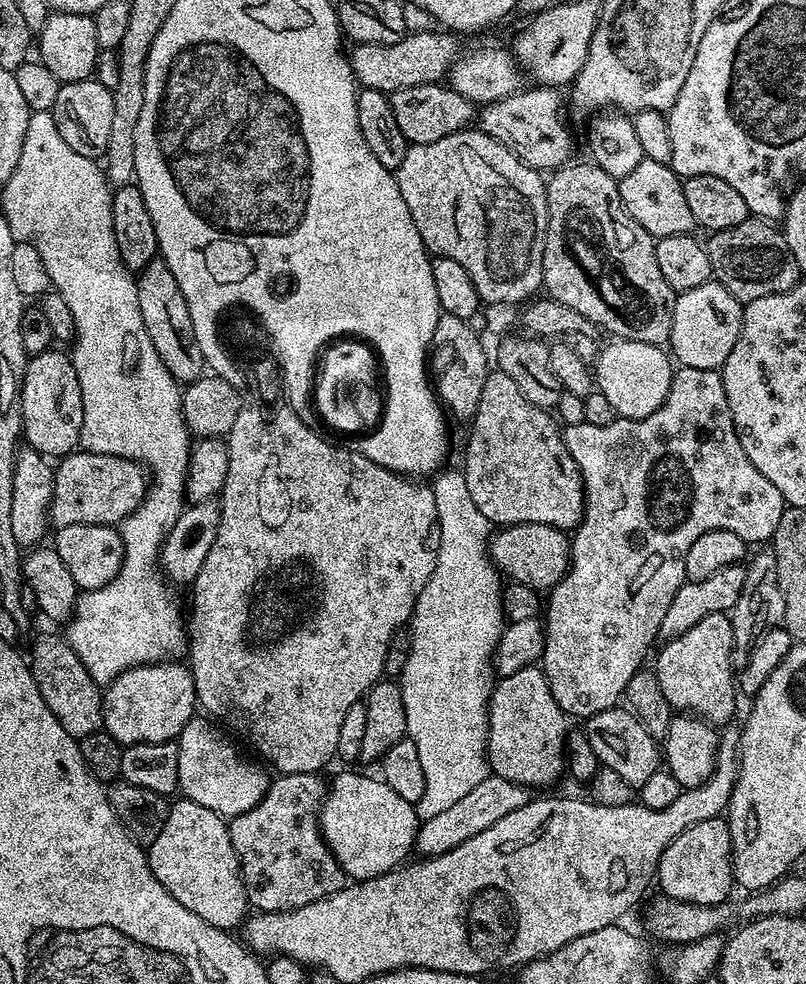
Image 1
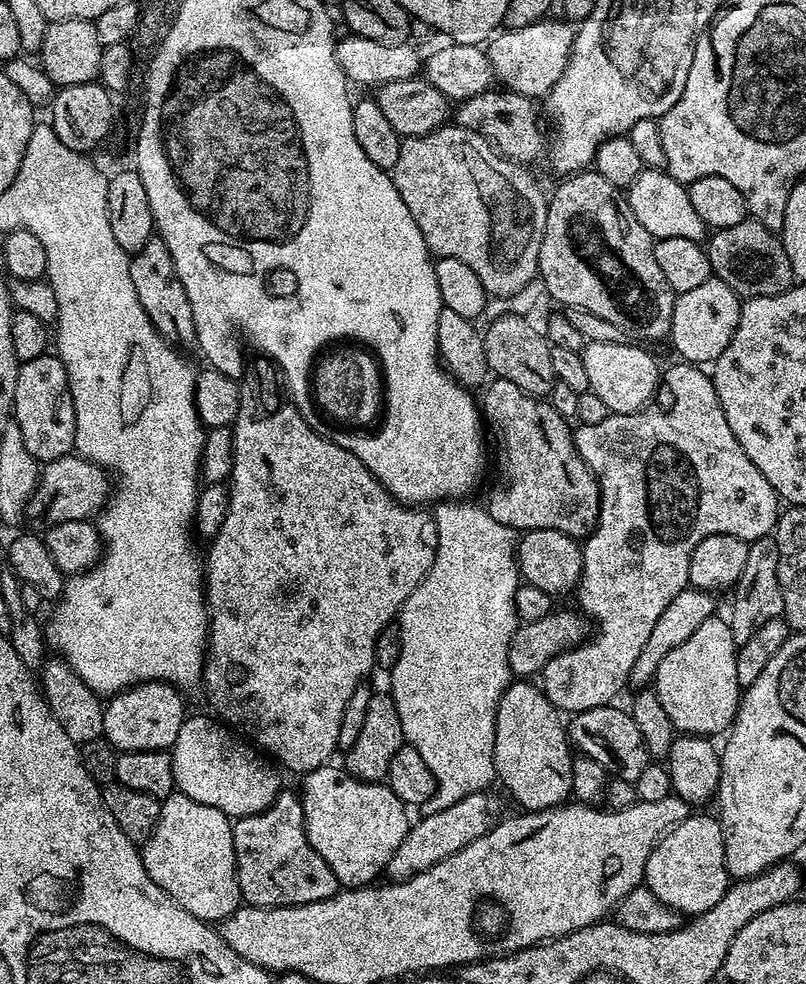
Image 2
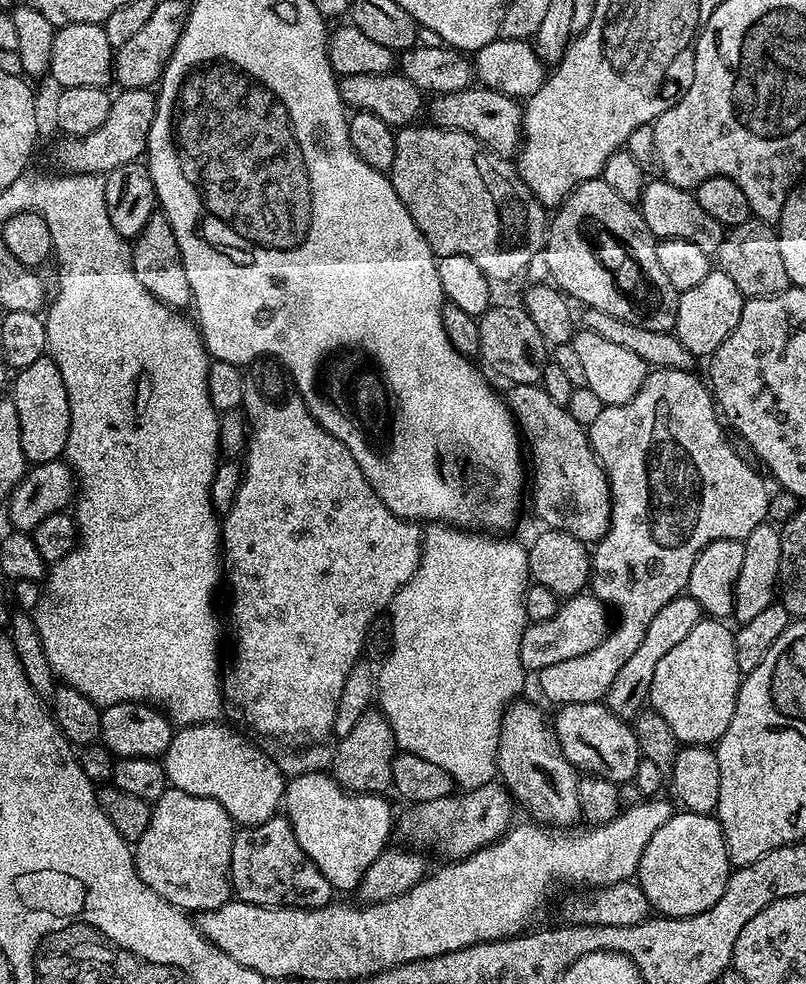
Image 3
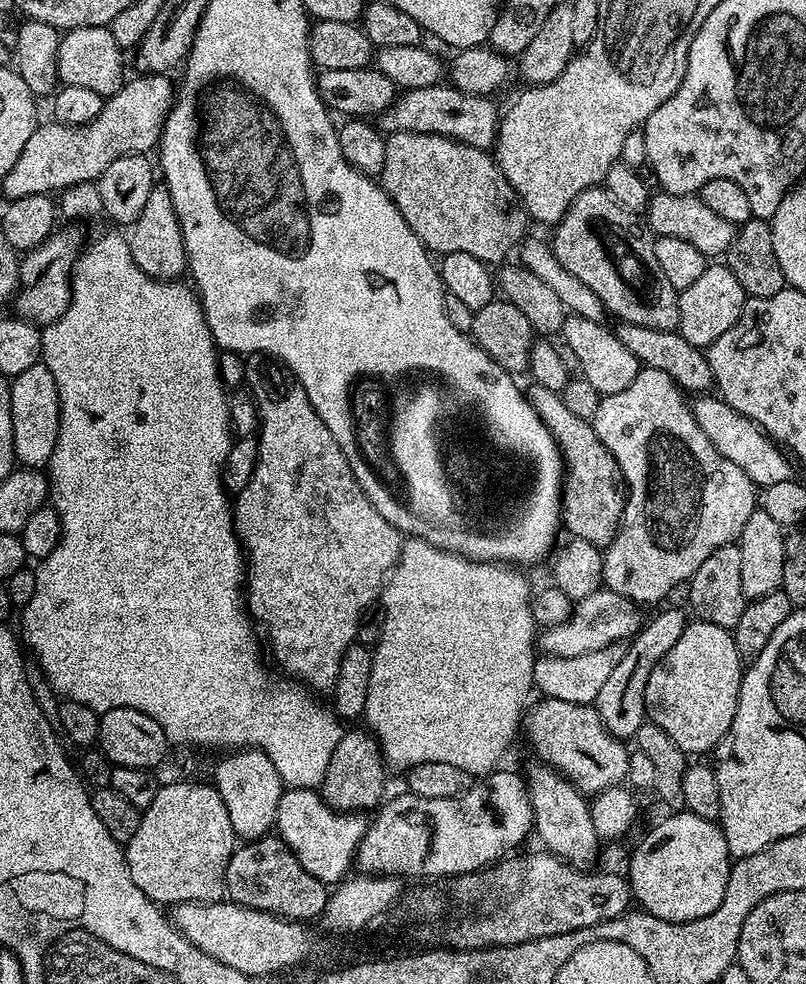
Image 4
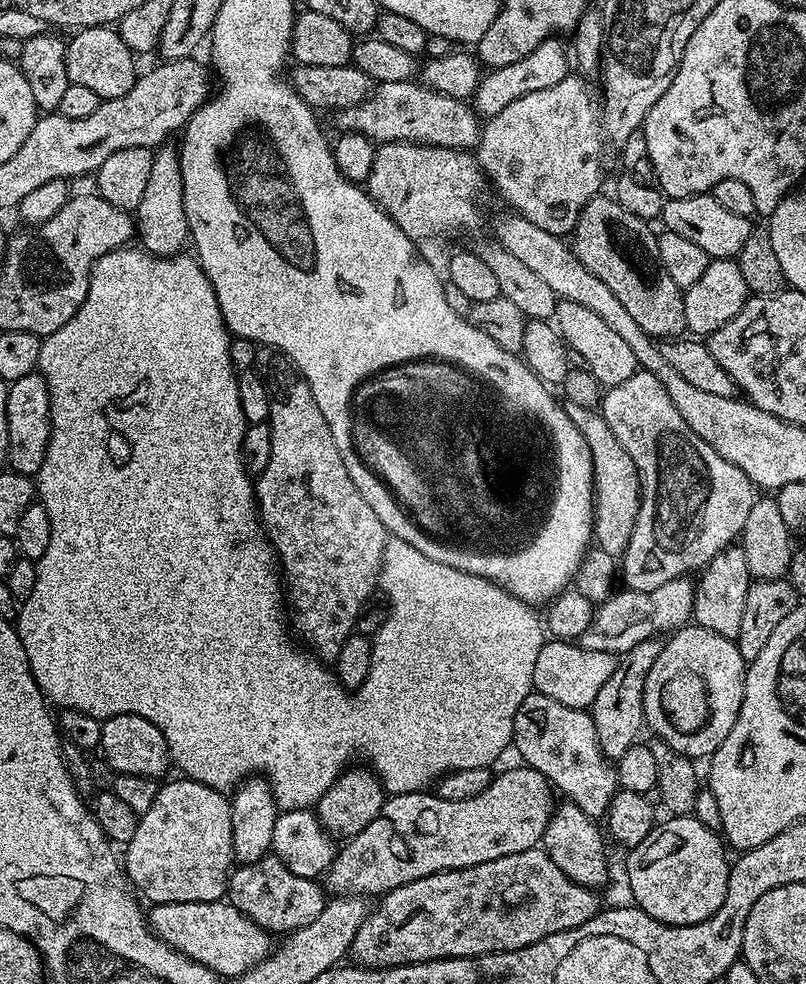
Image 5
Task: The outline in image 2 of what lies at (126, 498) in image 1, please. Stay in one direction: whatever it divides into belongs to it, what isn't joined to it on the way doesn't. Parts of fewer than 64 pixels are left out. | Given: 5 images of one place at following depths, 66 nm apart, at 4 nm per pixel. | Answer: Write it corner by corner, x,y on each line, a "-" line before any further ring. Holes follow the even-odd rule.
69,454
43,465
26,516
29,521
33,520
36,524
44,524
43,526
67,520
86,520
99,513
107,504
109,495
109,473
78,455

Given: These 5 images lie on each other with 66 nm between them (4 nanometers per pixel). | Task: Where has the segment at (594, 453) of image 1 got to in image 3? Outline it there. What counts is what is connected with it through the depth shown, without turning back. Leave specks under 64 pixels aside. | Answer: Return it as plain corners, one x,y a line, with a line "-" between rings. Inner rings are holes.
669,368
651,369
646,379
642,382
638,394
634,394
634,398
630,398
630,402
605,406
602,414
598,414
598,418
594,418
594,422
587,425
588,441
594,450
594,454
599,458
601,466
604,467
605,474
608,475
608,485
612,491
612,517
610,518
610,526
606,530
603,538
594,545
594,551
591,553
592,575
590,577
590,592
591,595
597,596
605,606
611,609
615,619
617,616
620,621
617,624
615,621
614,627
609,631
607,638
598,646
594,646
594,650
590,650
590,654
582,654
578,658
570,658
566,662
554,662
554,666
546,666
546,670
538,673
541,694
550,703
556,704
555,706
603,701
608,695
614,678
618,678
618,670
622,670
624,663
633,656
634,650
638,650
638,645
641,644
642,637
646,635
646,630
650,627
650,622
653,620
654,614
658,614
658,610
662,610
662,606
666,606
666,602
670,602
675,596
681,595
687,589
690,570
694,566
694,558
698,558
698,554
702,549
718,538
743,541
750,534
750,530
754,530
754,526
758,526
768,520
770,491
768,492
767,486
764,485
765,477
763,475
760,477
732,449
731,442
724,437
725,425
718,415
716,401
710,391
709,385
703,379
700,381
695,376
696,374
692,370
670,370

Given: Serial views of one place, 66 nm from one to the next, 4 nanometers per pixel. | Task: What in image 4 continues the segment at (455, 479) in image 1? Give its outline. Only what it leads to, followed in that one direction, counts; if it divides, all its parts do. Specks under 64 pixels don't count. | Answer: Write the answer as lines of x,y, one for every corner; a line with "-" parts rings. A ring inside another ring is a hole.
415,538
405,539
400,545
400,560
381,589
380,604
385,610
385,620
372,653
374,670
362,720
369,724
365,725
376,737
380,751
389,765
397,764
401,770
407,770
422,762
450,762
450,766
458,766
474,778
483,778
499,765
496,763
507,754
512,739
518,736
517,725
521,723
522,713
529,707
528,695
533,695
534,692
532,675
538,659
538,652
534,647
538,640
538,625
532,616
531,605
534,592
533,589
528,589
528,580
520,573
523,571
519,567
509,566
504,562
469,560
467,556
461,556
455,551
444,551
448,550

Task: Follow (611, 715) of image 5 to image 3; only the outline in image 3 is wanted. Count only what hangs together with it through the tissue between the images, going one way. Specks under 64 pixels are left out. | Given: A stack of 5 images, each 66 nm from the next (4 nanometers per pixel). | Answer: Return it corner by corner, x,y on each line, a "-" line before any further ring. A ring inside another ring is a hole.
687,594
675,596
670,602
666,602
666,606
662,606
662,610
658,610
658,614
654,614
638,650
634,650
633,656
624,663
622,670
618,670
618,678
614,678
608,691
606,703
614,715
632,722
645,711
650,682
654,682
654,669
658,662
662,662
662,657
669,650
674,650
674,646
678,646
678,642
682,642
682,638
686,638
686,634
690,634
690,630
694,630
694,626
698,626
701,619
698,602

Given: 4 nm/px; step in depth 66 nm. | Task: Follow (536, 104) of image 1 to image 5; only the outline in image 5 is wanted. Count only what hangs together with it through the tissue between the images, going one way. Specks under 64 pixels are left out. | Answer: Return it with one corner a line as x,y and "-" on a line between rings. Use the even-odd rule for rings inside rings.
415,79
402,82
386,82
376,84
371,96
361,104
353,104
339,113
340,128
345,132
360,132
367,140
377,145
390,142
410,142
411,144
429,144
435,148
454,148
457,150
472,150
480,141
481,117
468,100
459,100
445,92
428,88
423,82

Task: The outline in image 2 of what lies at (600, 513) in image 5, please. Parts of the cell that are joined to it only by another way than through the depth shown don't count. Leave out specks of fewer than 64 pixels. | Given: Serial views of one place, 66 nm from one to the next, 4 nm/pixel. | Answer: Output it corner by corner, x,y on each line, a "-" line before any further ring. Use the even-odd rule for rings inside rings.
496,378
483,389
483,392
482,416
487,427
491,431
492,428
496,431
496,440
500,443
500,449
496,452
496,481
493,482
486,501
490,518
521,533
549,528
567,536
587,537
589,532
596,529
598,522
600,483
578,454
573,429
571,427
568,429
569,421
559,416
547,399
537,398
518,390
514,382

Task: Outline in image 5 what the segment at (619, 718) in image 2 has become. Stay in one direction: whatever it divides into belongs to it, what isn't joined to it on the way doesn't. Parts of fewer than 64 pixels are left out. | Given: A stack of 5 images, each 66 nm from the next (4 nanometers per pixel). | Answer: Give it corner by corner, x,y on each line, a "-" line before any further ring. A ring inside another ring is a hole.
533,690
524,699
522,706
518,706
518,714
514,714
512,719
512,744
517,754
524,759
521,761
527,767
538,770
538,774
542,774
559,795
560,792
564,795
561,797
578,806
582,814
600,818
607,813
612,795
618,791
618,781
615,767
600,749
591,711
562,706
562,702
554,702
554,698
546,698
546,694

